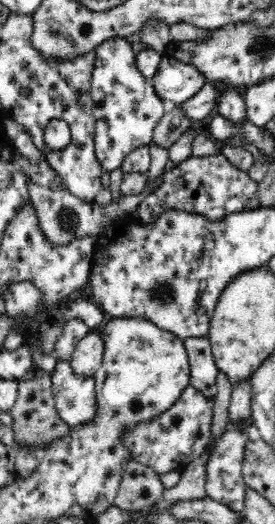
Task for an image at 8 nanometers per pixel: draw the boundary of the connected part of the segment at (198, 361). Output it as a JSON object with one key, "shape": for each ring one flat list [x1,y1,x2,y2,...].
{"shape":[[187,338,185,347,191,363,191,385,207,398,217,394,216,378,219,367,213,358,212,346,208,338]]}

